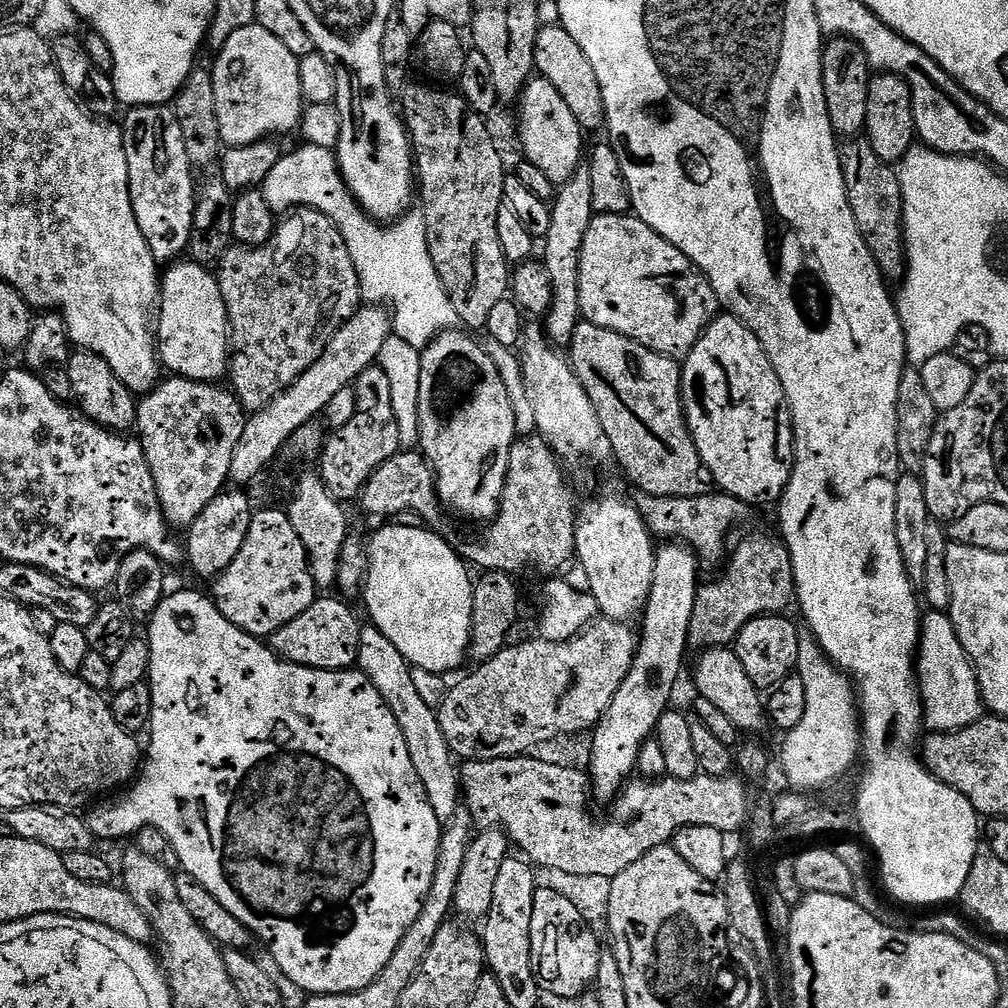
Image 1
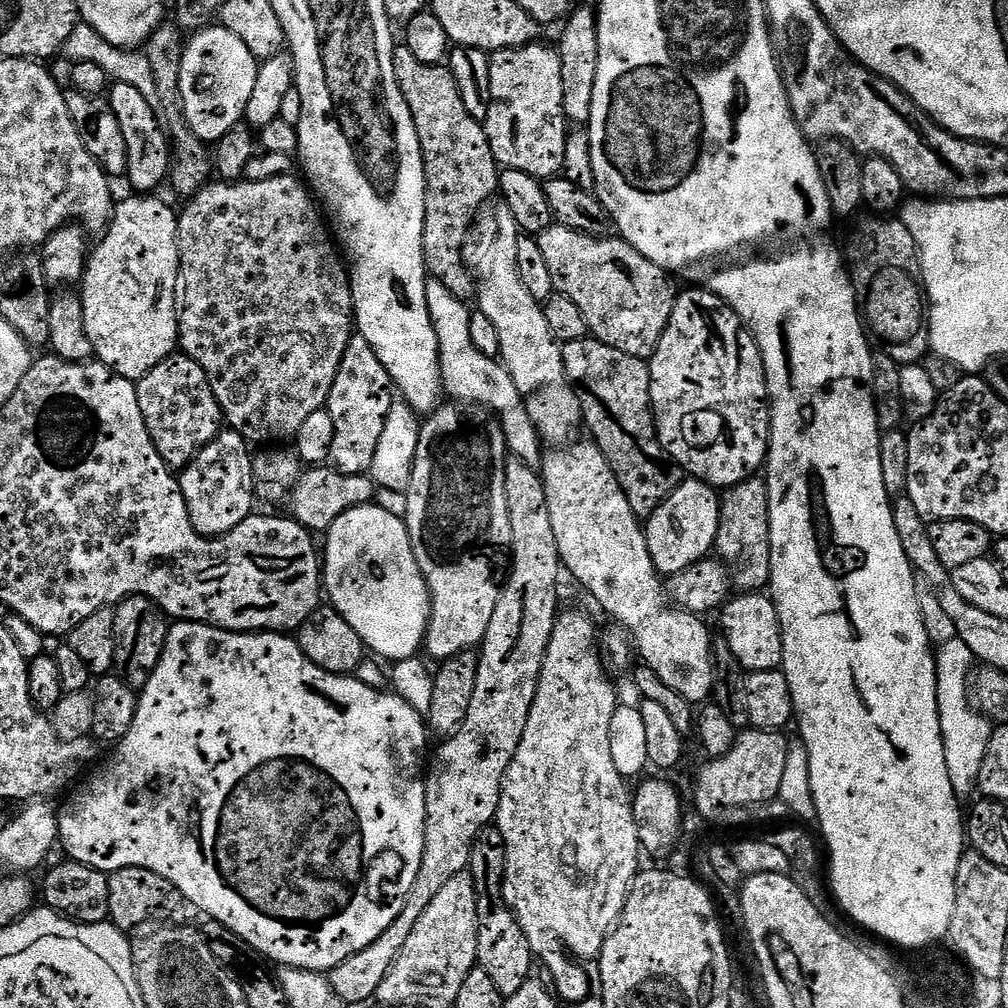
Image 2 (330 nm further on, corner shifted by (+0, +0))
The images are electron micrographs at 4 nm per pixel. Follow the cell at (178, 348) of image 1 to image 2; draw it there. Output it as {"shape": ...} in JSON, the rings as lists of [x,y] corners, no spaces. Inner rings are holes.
{"shape":[[[132,194],[129,200],[124,200],[115,205],[112,209],[111,217],[106,225],[104,237],[100,241],[95,241],[94,247],[91,249],[90,255],[86,261],[84,270],[84,278],[82,281],[82,299],[84,302],[84,321],[86,322],[86,334],[92,343],[92,350],[95,359],[99,363],[104,364],[107,368],[111,368],[113,372],[117,372],[122,378],[138,382],[148,371],[154,366],[158,366],[165,360],[167,356],[173,355],[177,351],[180,331],[176,325],[176,279],[180,273],[180,251],[178,250],[178,242],[176,241],[176,222],[178,219],[177,209],[172,209],[170,205],[163,204],[160,200],[155,200],[152,194]]]}

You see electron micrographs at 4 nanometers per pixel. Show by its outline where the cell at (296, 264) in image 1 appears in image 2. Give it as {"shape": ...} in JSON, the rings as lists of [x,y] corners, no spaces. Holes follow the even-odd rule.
{"shape":[[[289,174],[286,176],[275,176],[269,180],[209,182],[205,184],[195,196],[191,197],[191,199],[185,203],[188,205],[185,206],[184,212],[182,208],[176,222],[176,241],[178,242],[178,250],[180,251],[180,273],[176,279],[176,325],[180,331],[180,338],[178,341],[179,347],[182,349],[183,355],[189,356],[191,360],[198,362],[198,366],[202,366],[202,370],[206,374],[206,378],[214,390],[214,398],[220,404],[220,411],[226,424],[228,420],[227,427],[231,429],[231,431],[238,433],[243,440],[247,440],[249,445],[252,446],[272,446],[277,442],[291,441],[293,437],[295,437],[298,429],[302,426],[302,422],[306,422],[306,418],[310,418],[310,414],[321,411],[321,409],[327,405],[328,395],[334,386],[334,378],[338,374],[338,366],[342,362],[342,354],[346,350],[350,338],[354,335],[354,313],[352,311],[352,292],[351,282],[349,280],[349,269],[346,267],[345,261],[342,259],[341,253],[338,251],[337,245],[334,243],[329,229],[326,227],[325,217],[322,215],[317,201],[314,199],[313,193],[309,191],[303,183],[300,185],[294,177],[295,175]]]}

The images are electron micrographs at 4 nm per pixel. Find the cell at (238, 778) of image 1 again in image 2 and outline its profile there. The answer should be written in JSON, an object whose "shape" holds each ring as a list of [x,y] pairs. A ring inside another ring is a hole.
{"shape":[[[176,622],[169,627],[168,637],[164,643],[164,653],[158,666],[152,671],[146,686],[139,693],[134,722],[130,726],[130,730],[111,749],[112,757],[65,802],[64,809],[59,809],[58,840],[62,848],[64,844],[65,850],[68,851],[67,859],[69,861],[85,864],[100,872],[111,874],[123,868],[154,870],[154,874],[169,880],[187,903],[189,900],[194,907],[201,908],[205,912],[205,917],[218,921],[234,934],[238,934],[238,938],[242,938],[261,957],[269,956],[270,959],[277,960],[277,965],[285,968],[305,968],[311,972],[327,974],[332,971],[334,966],[346,962],[346,958],[350,958],[350,954],[356,954],[358,950],[366,950],[366,946],[370,946],[370,942],[378,939],[382,930],[386,930],[386,926],[390,926],[390,922],[394,922],[394,918],[398,918],[398,914],[402,914],[402,906],[410,894],[410,886],[414,886],[414,878],[418,878],[418,870],[422,866],[422,854],[424,853],[424,823],[428,817],[426,794],[424,793],[426,783],[424,751],[428,748],[428,736],[430,737],[430,732],[426,727],[425,717],[414,711],[401,696],[397,696],[391,690],[366,686],[359,678],[353,678],[351,675],[336,676],[332,672],[322,670],[314,662],[310,662],[310,658],[306,658],[299,643],[291,635],[274,632],[230,632],[227,628],[217,628],[210,624]]]}

